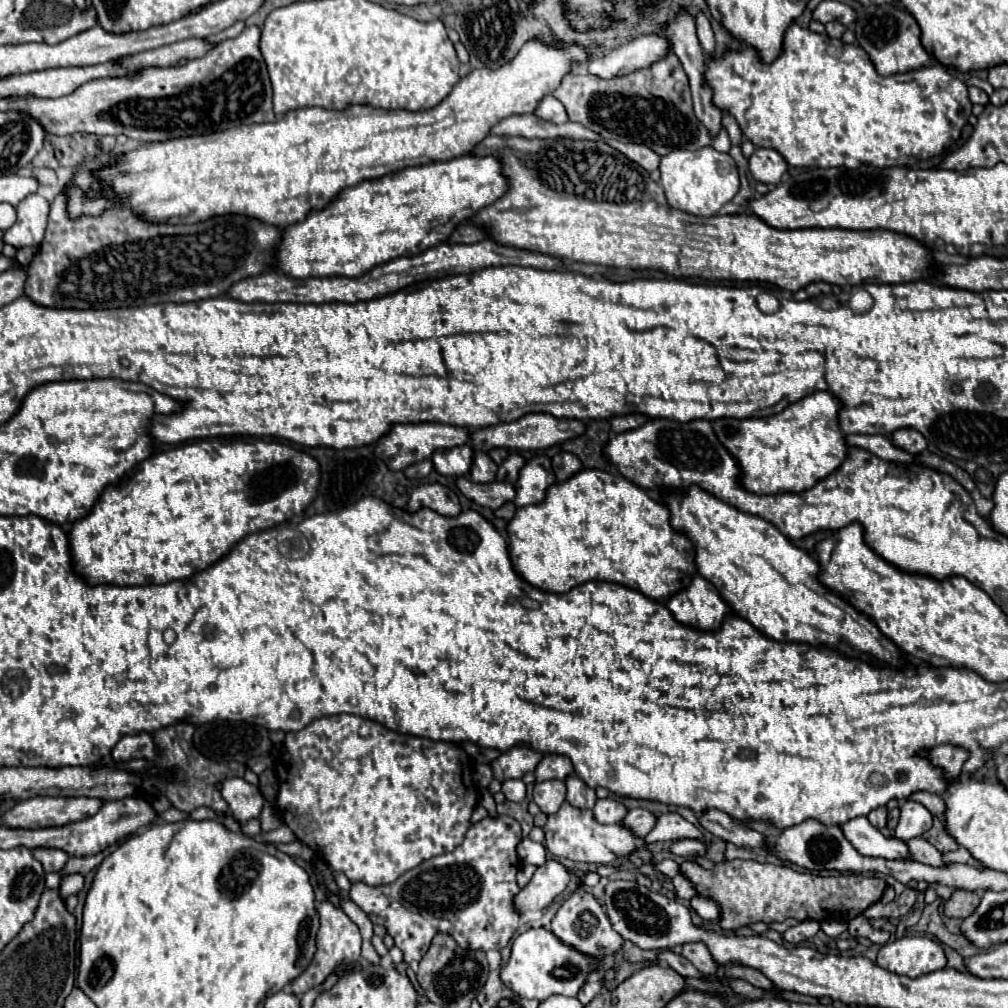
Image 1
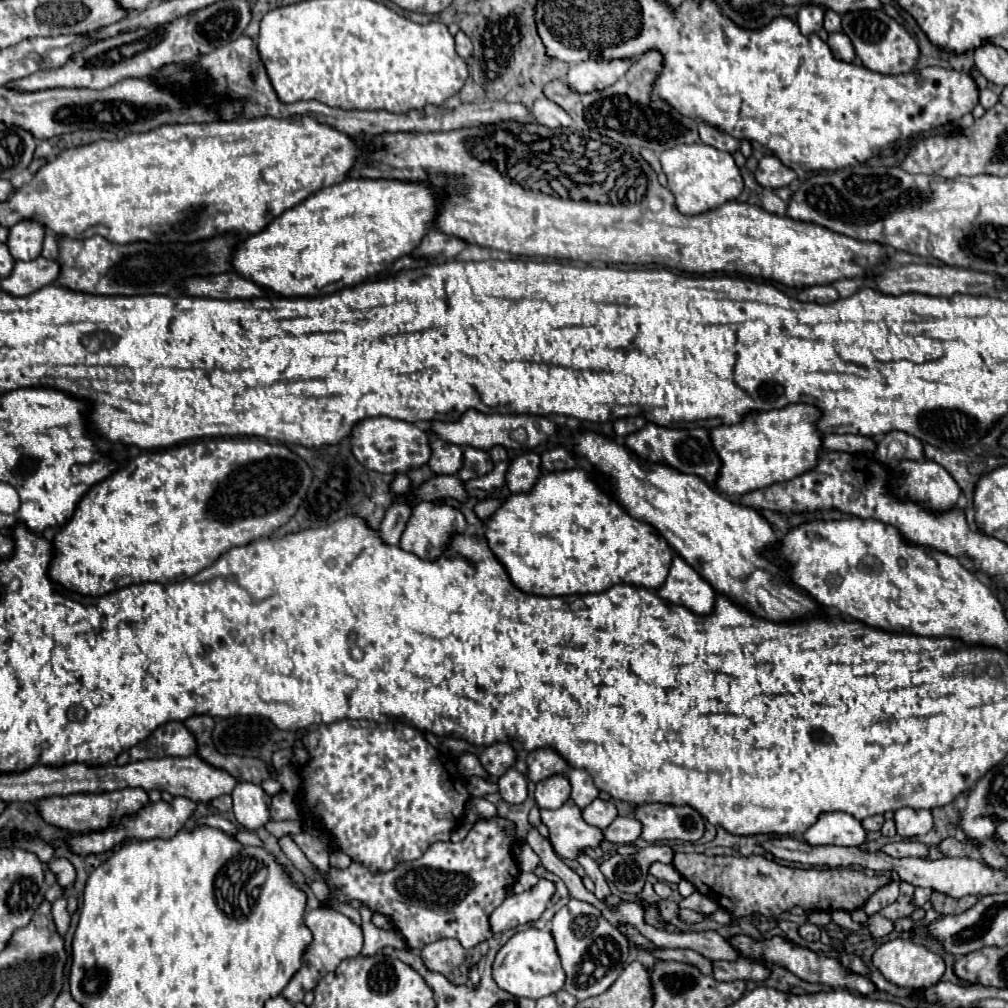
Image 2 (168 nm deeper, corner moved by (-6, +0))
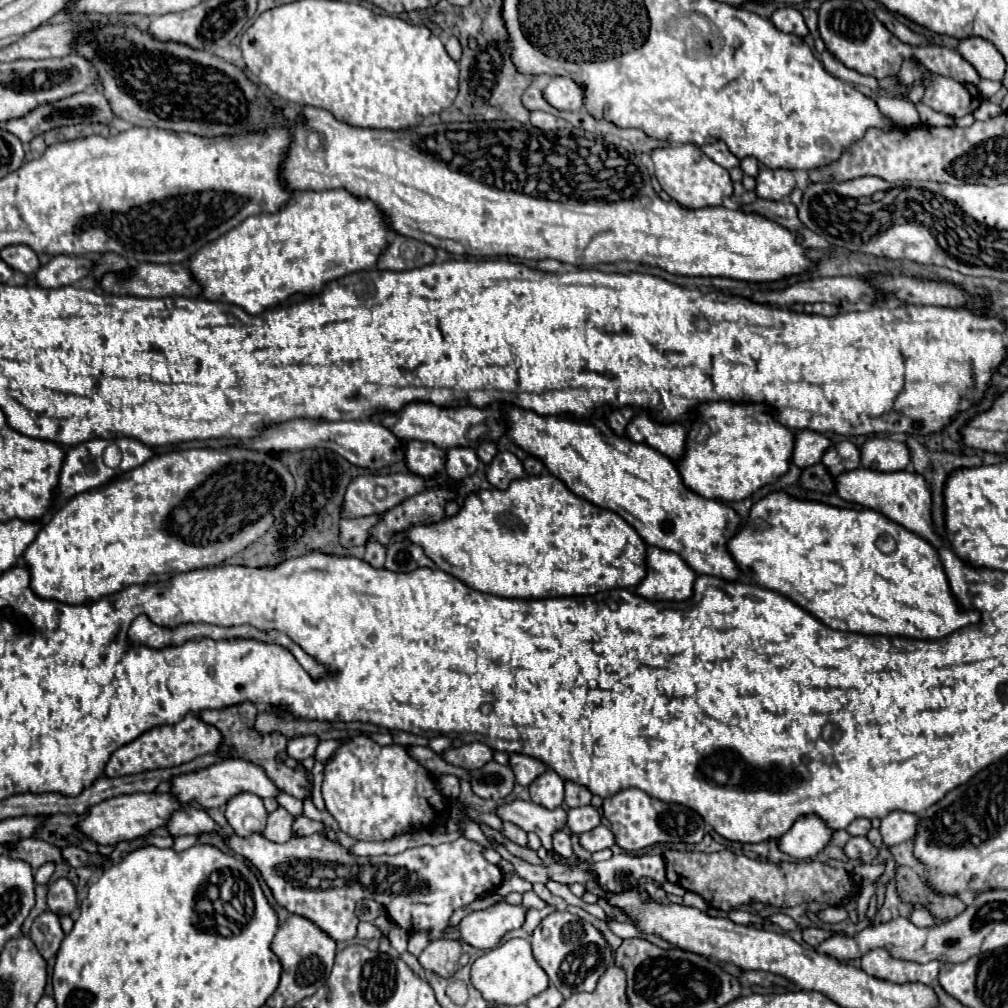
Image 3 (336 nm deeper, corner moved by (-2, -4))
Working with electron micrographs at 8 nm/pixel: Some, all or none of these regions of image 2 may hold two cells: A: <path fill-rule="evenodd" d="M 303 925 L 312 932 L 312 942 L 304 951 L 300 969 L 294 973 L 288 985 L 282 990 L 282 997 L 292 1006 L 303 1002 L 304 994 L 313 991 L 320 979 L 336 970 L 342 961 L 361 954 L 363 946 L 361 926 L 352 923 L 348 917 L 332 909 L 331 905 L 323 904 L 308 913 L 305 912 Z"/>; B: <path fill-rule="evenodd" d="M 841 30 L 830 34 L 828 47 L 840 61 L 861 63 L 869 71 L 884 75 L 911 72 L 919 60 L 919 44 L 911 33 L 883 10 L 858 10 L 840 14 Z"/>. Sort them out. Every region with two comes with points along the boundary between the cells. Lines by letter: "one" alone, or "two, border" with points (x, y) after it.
A: one
B: two, border (840, 31), (849, 39), (858, 62)

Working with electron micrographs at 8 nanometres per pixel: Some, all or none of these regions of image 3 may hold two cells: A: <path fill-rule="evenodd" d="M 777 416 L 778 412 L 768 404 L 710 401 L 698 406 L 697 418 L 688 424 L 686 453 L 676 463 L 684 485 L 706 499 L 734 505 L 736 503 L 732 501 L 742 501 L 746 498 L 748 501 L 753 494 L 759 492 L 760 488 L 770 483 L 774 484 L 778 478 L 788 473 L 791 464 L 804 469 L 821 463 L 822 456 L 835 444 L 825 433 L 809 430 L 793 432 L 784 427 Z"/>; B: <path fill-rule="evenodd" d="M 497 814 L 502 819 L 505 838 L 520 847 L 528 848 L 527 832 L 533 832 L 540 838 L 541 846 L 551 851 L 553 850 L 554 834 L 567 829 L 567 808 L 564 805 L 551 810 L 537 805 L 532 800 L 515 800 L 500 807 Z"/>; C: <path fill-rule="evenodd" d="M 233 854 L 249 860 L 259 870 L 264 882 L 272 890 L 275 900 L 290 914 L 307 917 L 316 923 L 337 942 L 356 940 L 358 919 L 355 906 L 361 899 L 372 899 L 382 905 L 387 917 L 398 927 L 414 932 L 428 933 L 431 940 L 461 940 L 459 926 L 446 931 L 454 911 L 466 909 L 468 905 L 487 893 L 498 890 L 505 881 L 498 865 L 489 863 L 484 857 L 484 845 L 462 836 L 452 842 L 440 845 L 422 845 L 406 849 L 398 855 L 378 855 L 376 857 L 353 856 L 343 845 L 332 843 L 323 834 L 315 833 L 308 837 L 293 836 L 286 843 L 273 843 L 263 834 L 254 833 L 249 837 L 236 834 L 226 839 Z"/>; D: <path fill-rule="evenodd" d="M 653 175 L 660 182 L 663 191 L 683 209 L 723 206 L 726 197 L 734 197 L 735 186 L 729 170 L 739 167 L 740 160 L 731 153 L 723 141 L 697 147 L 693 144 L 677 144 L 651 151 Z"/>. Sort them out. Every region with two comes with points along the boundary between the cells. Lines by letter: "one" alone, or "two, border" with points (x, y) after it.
A: two, border (795, 432), (791, 455), (792, 463)
B: two, border (503, 822), (506, 820), (511, 821), (527, 831)
C: one
D: two, border (700, 147), (707, 156), (728, 170)

